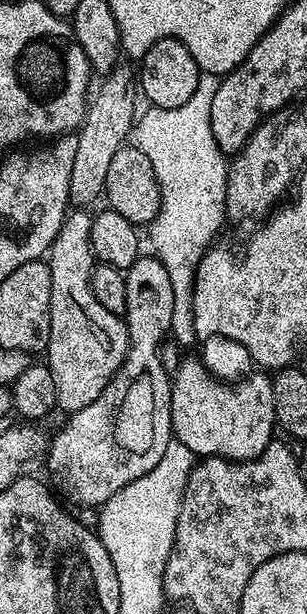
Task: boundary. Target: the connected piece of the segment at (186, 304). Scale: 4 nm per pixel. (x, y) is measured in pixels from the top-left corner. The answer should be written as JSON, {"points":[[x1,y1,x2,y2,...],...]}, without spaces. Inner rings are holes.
{"points":[[200,74,197,89,193,89,193,97,185,101,185,105,177,105,177,109,161,109,148,106,147,112,136,118,133,128,134,146,149,157,153,164,153,173,157,177,157,185,161,189,161,209,157,217,149,224,151,243,155,246,154,254,165,265,165,273,169,273,169,282,173,289,173,321,169,332,170,338,175,338,179,347,191,347,197,342,195,333,195,318,193,317,193,289,195,274,201,257,208,247,216,242,215,234,223,227,223,219,227,214,227,169,229,159,217,145,213,137,211,124,211,106,213,96,217,94,220,76]]}

